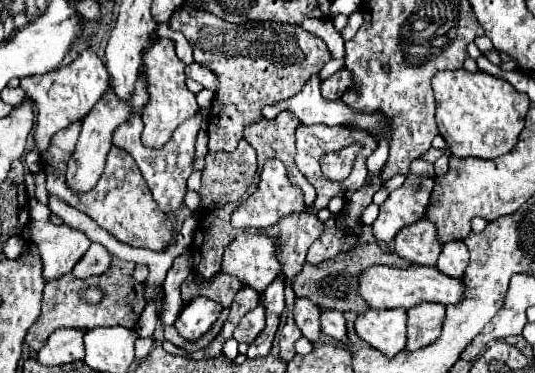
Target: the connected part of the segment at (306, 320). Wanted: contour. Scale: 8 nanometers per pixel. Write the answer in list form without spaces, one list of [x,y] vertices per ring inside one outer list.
[[[297,297],[295,299],[295,311],[293,311],[293,321],[299,327],[299,331],[303,333],[303,337],[307,337],[309,341],[319,341],[321,337],[321,329],[319,329],[319,313],[321,309],[317,305],[313,305],[307,299]]]

